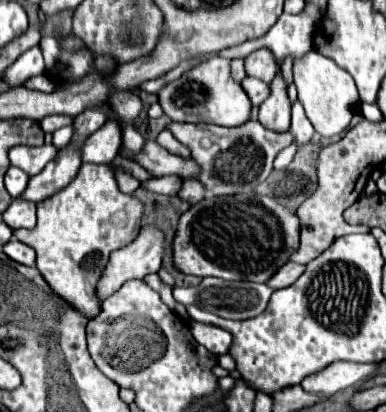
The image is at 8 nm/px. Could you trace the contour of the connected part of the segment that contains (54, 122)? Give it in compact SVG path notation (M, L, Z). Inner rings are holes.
M53 114L53 116L45 116L45 118L41 120L41 128L43 128L45 132L55 132L57 128L67 126L67 124L71 124L71 122L73 122L73 118L71 118L71 116Z

